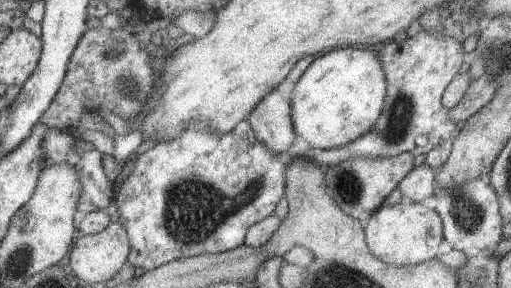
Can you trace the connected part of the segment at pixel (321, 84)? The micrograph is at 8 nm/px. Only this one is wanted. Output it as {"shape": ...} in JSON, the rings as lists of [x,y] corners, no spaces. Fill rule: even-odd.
{"shape":[[[337,48],[317,56],[313,66],[293,86],[293,122],[301,136],[317,150],[335,150],[369,134],[381,120],[389,98],[389,80],[377,52]]]}

